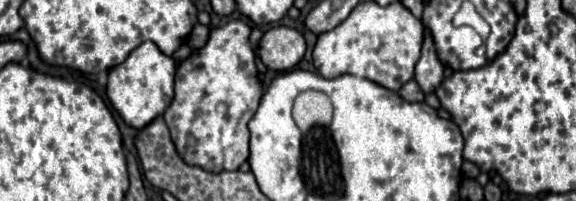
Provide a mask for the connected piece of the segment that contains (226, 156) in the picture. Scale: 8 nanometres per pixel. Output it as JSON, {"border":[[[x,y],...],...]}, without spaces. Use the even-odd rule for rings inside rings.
{"border":[[[230,21],[224,27],[210,31],[206,47],[194,51],[194,55],[178,65],[174,101],[164,111],[164,121],[170,129],[176,151],[188,165],[198,165],[206,171],[234,171],[248,159],[248,121],[258,109],[260,93],[264,93],[258,81],[258,69],[250,43],[250,27],[244,21]]]}

